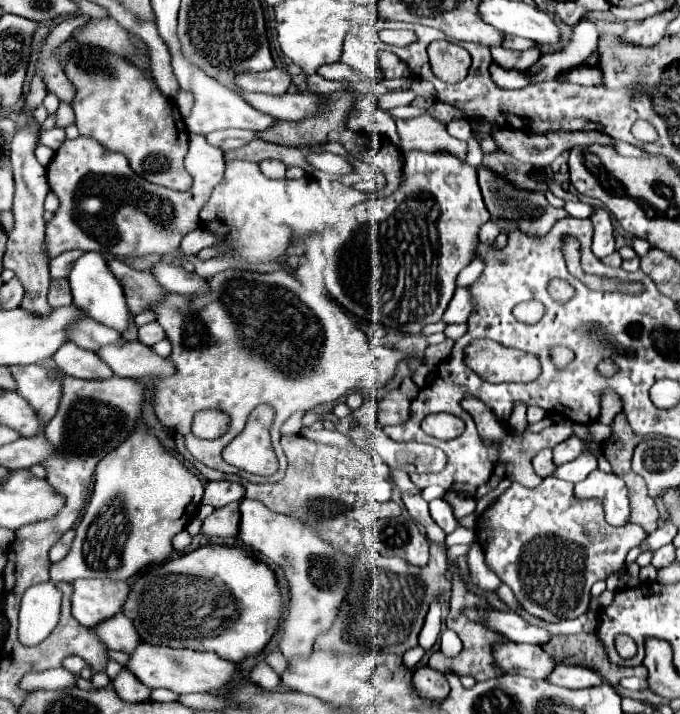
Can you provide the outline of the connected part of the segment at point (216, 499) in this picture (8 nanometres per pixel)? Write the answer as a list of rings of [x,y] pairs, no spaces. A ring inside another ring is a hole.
[[[220,480],[220,482],[208,482],[206,484],[206,496],[202,498],[202,502],[214,506],[214,508],[222,508],[230,502],[242,500],[244,498],[244,486],[238,482],[228,482],[228,480]]]

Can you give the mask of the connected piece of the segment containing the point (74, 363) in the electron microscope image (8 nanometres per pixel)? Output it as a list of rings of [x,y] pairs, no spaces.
[[[62,344],[52,356],[52,362],[68,376],[84,380],[104,380],[112,376],[112,370],[94,354],[76,344]]]

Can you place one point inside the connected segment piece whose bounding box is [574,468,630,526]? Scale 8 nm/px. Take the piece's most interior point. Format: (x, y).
(610, 489)

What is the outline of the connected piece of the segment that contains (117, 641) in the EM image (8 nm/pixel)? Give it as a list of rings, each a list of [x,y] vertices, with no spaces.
[[[124,614],[106,618],[100,624],[96,624],[92,630],[102,640],[102,644],[106,644],[106,648],[110,650],[132,652],[140,642],[140,636],[136,634],[134,624]]]

